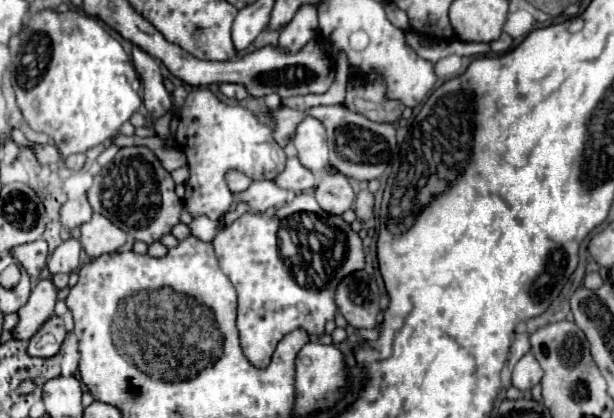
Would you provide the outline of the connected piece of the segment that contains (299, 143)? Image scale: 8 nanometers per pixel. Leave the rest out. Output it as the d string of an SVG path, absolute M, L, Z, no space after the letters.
M306 116L298 128L296 128L296 136L294 136L294 146L298 150L298 158L300 162L312 170L312 172L320 172L324 168L328 168L328 146L326 146L326 128L324 124L320 124L320 120Z

